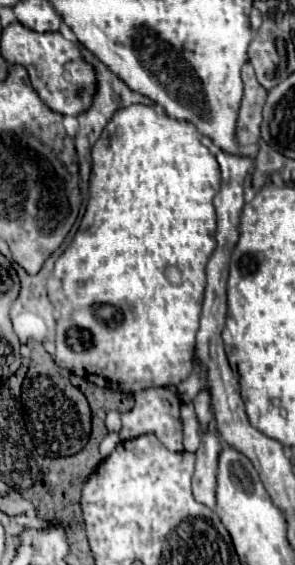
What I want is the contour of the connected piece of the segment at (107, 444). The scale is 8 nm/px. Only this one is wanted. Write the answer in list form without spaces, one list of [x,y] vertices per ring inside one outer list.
[[[109,433],[109,435],[101,441],[101,445],[99,445],[99,449],[101,449],[101,457],[105,459],[105,457],[115,449],[115,445],[117,445],[119,441],[121,441],[121,439],[119,439],[117,433]]]

